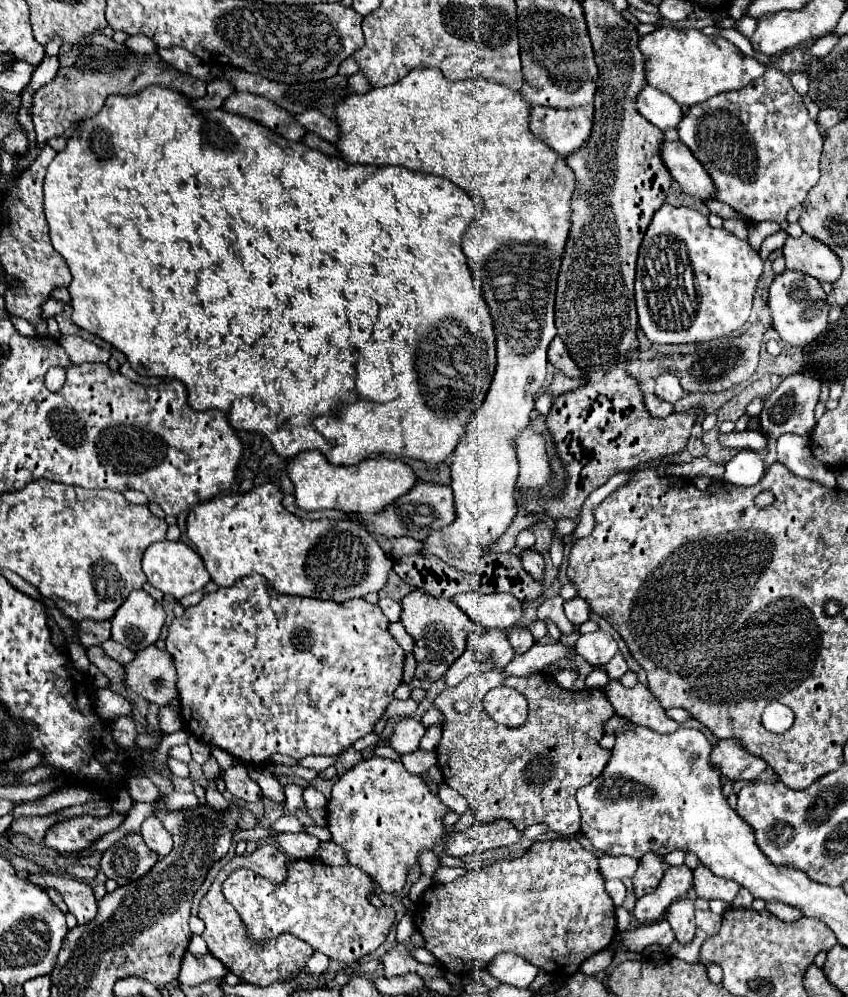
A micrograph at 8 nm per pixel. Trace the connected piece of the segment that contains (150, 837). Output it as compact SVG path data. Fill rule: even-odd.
M151 816L141 824L141 836L145 844L159 856L167 856L171 852L171 834L165 830L157 816Z

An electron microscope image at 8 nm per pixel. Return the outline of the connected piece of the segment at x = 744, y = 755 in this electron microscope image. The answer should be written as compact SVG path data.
M719 740L709 756L713 768L719 770L721 778L731 782L735 780L753 780L767 768L761 758L749 754L737 740Z

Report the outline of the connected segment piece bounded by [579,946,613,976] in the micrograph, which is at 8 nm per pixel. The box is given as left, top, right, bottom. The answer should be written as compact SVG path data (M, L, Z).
M609 946L609 948L605 948L605 950L597 952L595 956L587 958L587 960L579 966L579 972L587 974L587 976L593 976L593 974L605 970L605 968L611 964L611 960L613 960L613 950L611 950L611 946Z

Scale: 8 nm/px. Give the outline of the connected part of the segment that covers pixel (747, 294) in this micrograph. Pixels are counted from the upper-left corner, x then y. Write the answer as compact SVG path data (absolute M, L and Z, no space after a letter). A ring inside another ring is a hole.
M663 204L647 232L645 232L645 238L643 238L643 244L641 244L641 250L639 250L639 258L637 258L637 278L635 278L635 302L637 302L637 314L639 314L639 326L641 330L645 332L645 336L655 342L655 344L693 344L693 342L709 342L709 340L715 340L715 338L721 338L721 336L727 336L731 332L735 332L737 328L741 328L747 318L749 318L749 312L751 312L751 302L753 302L753 296L755 296L755 288L757 288L757 282L759 282L759 276L763 272L763 260L759 258L757 252L753 252L753 248L745 242L745 240L739 240L737 236L733 236L731 232L727 232L725 228L711 228L707 218L699 212L699 210L693 210L693 208L675 208L671 204Z

